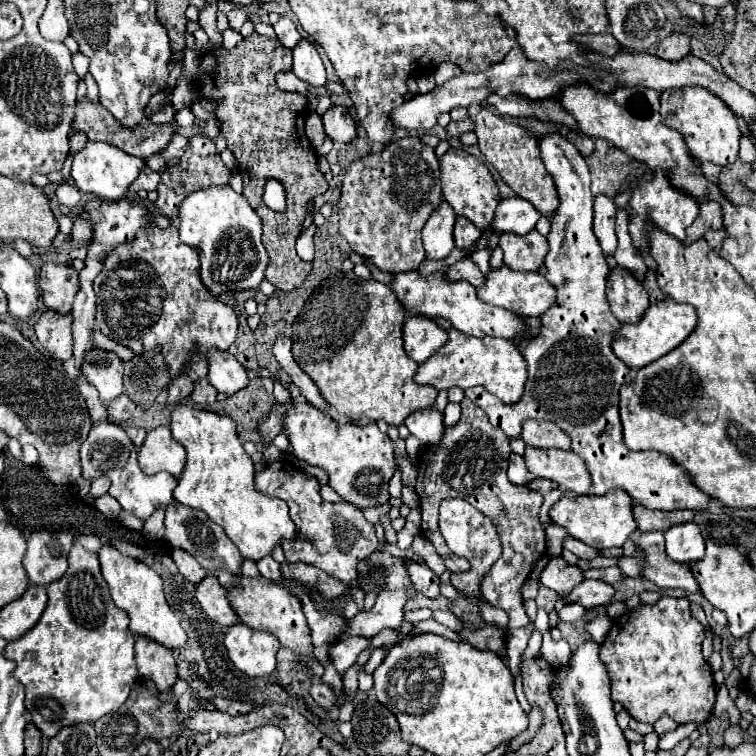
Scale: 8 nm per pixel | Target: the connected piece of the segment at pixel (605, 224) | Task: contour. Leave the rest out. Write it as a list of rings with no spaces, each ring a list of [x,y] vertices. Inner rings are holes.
[[[596,196],[596,200],[594,200],[594,234],[606,256],[612,256],[616,250],[614,220],[616,220],[614,202],[608,200],[606,196]]]

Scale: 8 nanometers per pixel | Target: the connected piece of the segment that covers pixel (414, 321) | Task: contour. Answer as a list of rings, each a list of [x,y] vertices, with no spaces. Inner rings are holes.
[[[426,316],[408,318],[404,324],[404,350],[418,364],[434,356],[444,346],[446,340],[448,332]]]

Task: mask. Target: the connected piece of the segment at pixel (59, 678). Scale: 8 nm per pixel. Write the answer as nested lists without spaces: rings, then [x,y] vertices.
[[[76,542],[68,556],[66,574],[48,586],[48,606],[42,618],[22,638],[8,642],[4,656],[16,662],[14,676],[26,688],[26,710],[30,712],[32,722],[46,738],[52,738],[60,728],[68,724],[96,722],[126,702],[130,688],[138,678],[134,664],[134,642],[136,638],[128,630],[128,614],[116,608],[112,602],[108,584],[100,572],[98,556],[84,550]]]

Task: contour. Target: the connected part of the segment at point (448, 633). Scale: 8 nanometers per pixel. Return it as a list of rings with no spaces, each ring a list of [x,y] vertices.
[[[432,618],[416,623],[409,637],[412,639],[415,636],[424,632],[431,632],[450,640],[454,640],[456,642],[462,642],[462,639],[460,638],[460,636],[458,636],[458,633],[434,621],[434,619]]]

